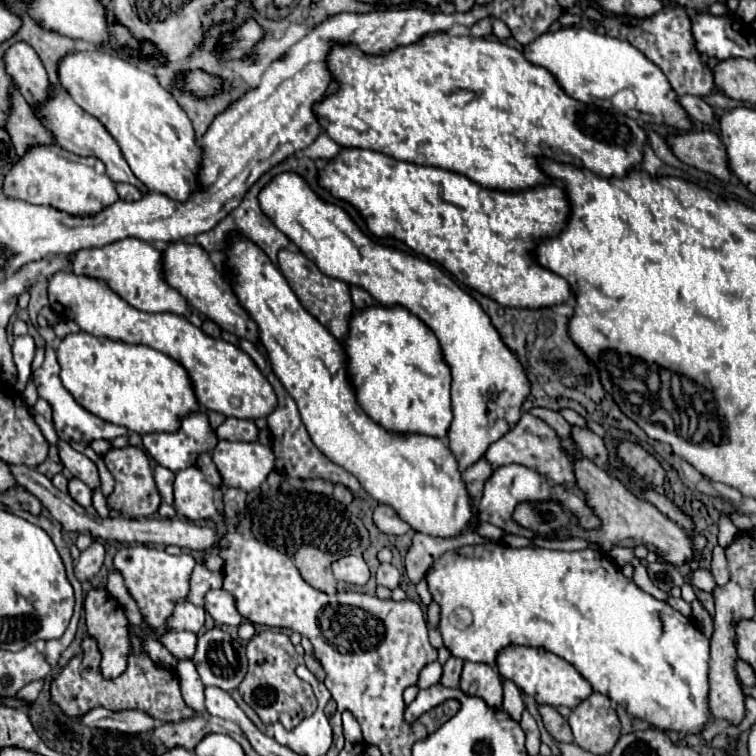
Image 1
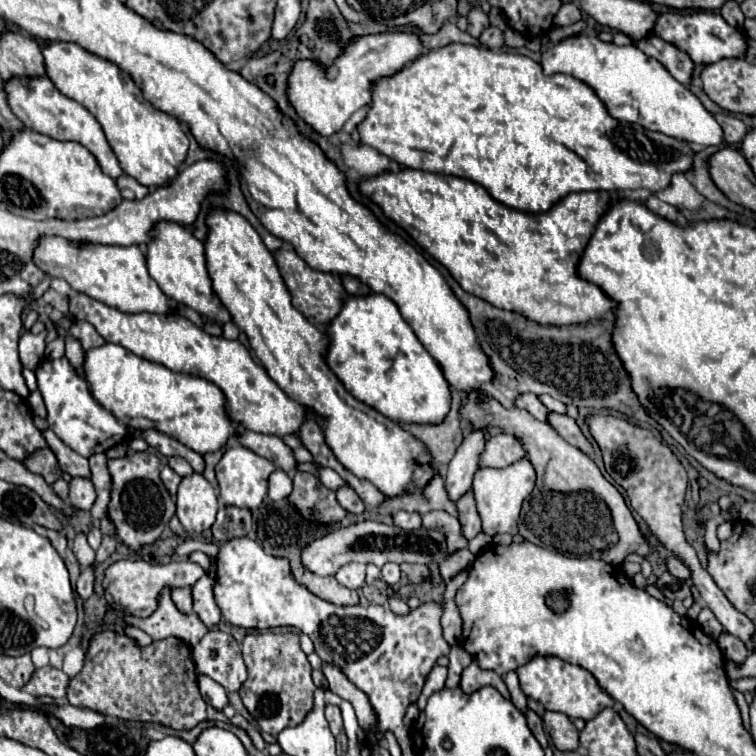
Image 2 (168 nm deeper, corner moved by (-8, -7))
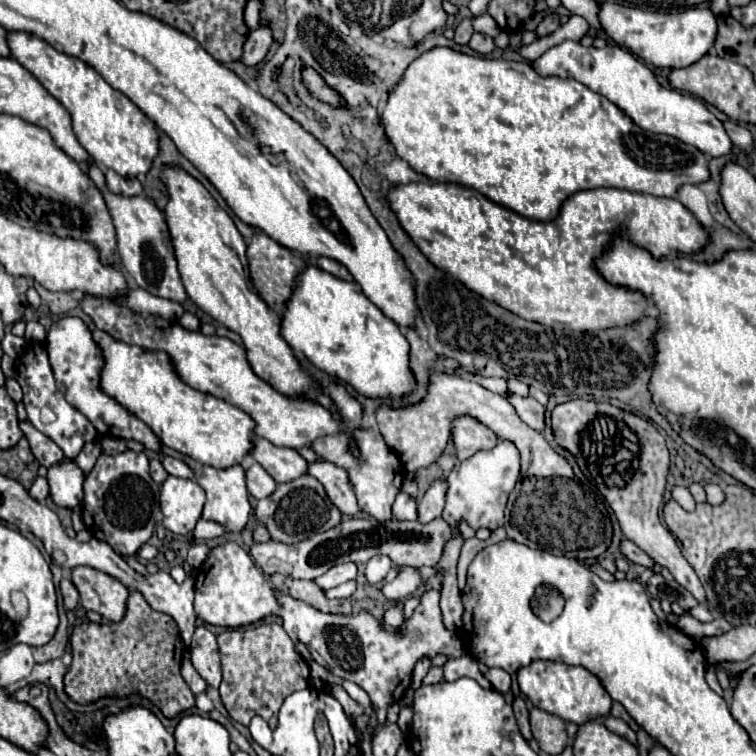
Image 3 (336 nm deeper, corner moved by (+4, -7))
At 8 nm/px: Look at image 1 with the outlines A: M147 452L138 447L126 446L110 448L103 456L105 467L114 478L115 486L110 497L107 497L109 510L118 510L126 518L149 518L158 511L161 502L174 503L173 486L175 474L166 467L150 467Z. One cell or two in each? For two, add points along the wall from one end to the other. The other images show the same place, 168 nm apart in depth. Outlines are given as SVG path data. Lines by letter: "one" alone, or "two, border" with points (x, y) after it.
A: two, border (153, 469), (153, 481), (161, 501)

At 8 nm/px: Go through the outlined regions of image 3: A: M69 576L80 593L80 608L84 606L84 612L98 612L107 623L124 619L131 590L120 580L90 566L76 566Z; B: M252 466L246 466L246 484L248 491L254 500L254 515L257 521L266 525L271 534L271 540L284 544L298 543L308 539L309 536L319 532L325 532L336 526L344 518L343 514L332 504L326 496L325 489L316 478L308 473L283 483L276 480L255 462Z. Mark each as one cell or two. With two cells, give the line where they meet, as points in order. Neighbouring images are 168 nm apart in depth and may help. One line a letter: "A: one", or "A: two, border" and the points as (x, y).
A: one
B: two, border (277, 483), (267, 496), (255, 502)

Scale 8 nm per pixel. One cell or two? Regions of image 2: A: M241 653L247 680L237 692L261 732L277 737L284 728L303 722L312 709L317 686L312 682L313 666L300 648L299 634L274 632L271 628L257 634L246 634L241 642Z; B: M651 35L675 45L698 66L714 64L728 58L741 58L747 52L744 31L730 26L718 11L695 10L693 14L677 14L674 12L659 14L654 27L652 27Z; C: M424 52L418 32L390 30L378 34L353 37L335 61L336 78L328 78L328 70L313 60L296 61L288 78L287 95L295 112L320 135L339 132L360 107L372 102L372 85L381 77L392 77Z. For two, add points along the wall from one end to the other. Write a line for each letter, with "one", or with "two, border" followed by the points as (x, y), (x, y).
A: one
B: one
C: one

